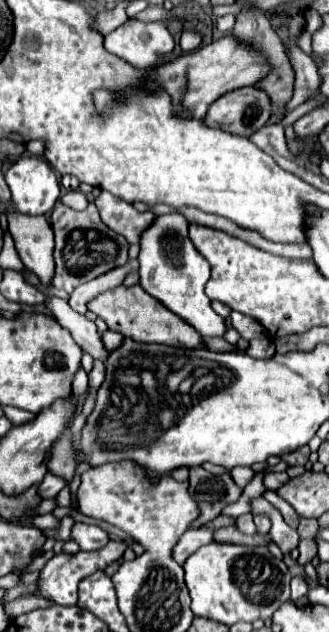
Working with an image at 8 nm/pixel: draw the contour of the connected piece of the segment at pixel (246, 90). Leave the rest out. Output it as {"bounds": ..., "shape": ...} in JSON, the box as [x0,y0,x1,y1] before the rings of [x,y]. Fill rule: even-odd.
{"bounds":[203,87,269,139],"shape":[[[241,87],[217,99],[217,103],[209,107],[203,121],[209,127],[217,127],[249,139],[267,123],[269,115],[269,97],[255,87]]]}

